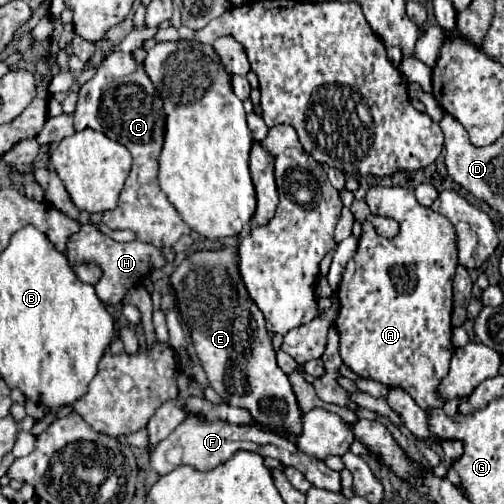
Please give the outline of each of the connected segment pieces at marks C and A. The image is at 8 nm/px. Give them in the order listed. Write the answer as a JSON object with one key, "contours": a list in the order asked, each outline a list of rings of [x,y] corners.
{"contours":[[[[110,52],[98,66],[96,74],[84,86],[80,86],[74,128],[92,128],[106,134],[108,138],[124,144],[134,160],[130,176],[120,192],[118,206],[104,212],[102,220],[110,230],[130,228],[136,232],[138,240],[156,248],[172,248],[180,236],[192,232],[158,186],[158,156],[160,148],[164,146],[164,120],[166,116],[160,94],[132,52]]],[[[374,186],[366,194],[366,204],[372,214],[394,218],[400,224],[396,238],[388,240],[374,232],[372,222],[362,222],[358,250],[346,264],[338,286],[338,318],[336,330],[340,332],[340,356],[344,364],[360,378],[382,382],[388,388],[402,388],[420,408],[442,408],[446,400],[440,396],[440,380],[448,374],[448,364],[454,352],[452,344],[452,278],[458,266],[456,232],[452,222],[436,214],[432,208],[422,206],[414,192],[402,186]]]]}

